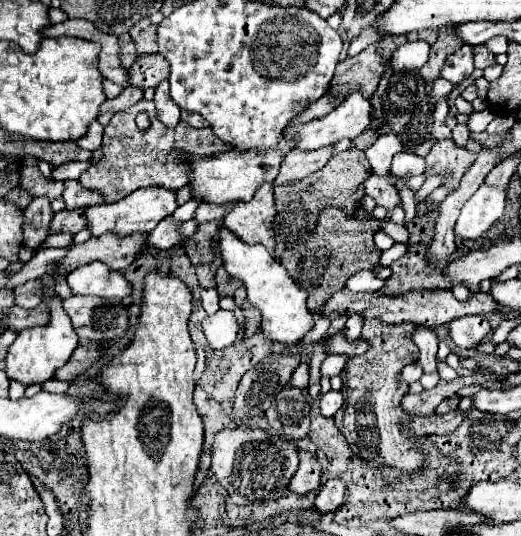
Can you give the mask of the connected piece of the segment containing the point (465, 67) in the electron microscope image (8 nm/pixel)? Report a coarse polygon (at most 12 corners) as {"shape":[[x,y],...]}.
{"shape":[[472,45],[446,57],[440,77],[460,85],[474,71]]}

